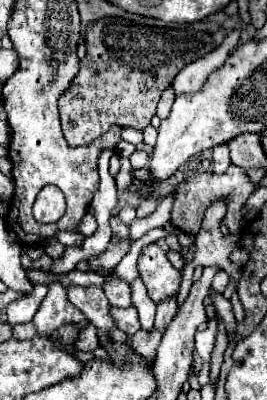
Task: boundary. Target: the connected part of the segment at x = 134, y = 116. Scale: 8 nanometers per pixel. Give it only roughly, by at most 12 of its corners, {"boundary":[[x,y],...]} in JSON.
{"boundary":[[100,18],[60,96],[70,146],[144,130],[212,34]]}

